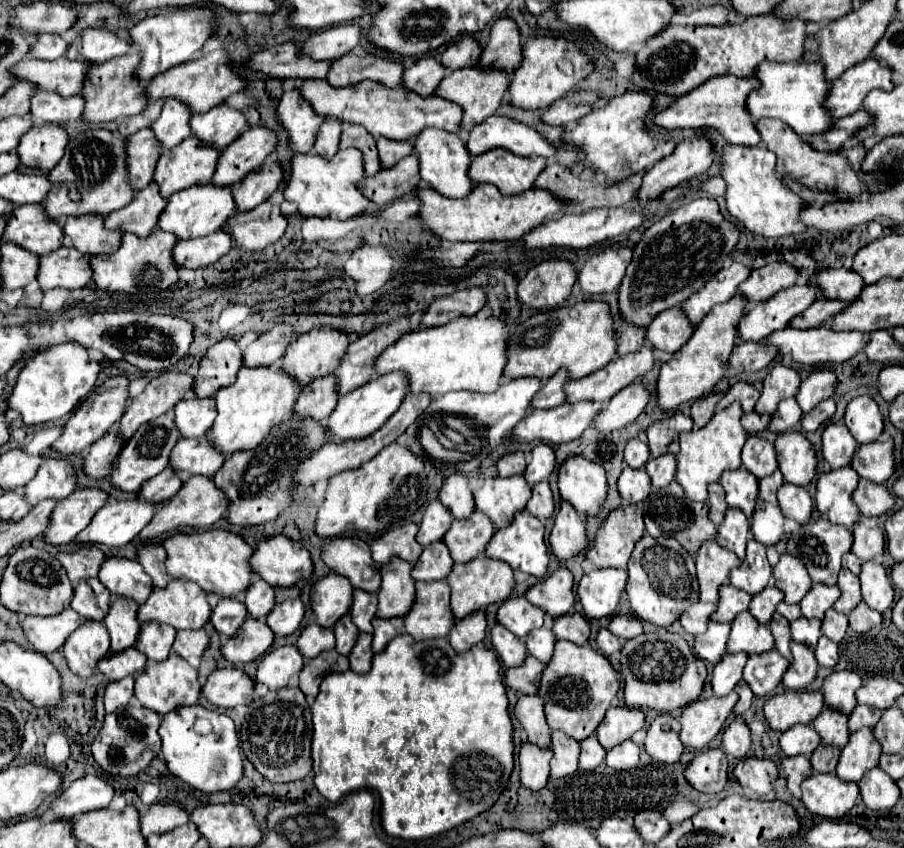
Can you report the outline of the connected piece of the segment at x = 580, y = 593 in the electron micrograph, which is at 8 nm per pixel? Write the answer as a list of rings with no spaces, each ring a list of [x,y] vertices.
[[[595,569],[585,573],[577,585],[577,597],[583,605],[583,613],[589,619],[611,617],[617,611],[621,591],[625,589],[625,569]]]

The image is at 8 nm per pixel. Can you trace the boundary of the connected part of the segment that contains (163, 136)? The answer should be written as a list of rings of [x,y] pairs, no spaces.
[[[175,97],[167,99],[167,103],[161,111],[161,117],[155,121],[155,127],[151,125],[151,129],[155,131],[155,137],[161,141],[163,149],[171,149],[171,147],[179,145],[179,141],[183,141],[185,137],[191,135],[189,119],[191,119],[191,109],[183,101],[175,99]]]

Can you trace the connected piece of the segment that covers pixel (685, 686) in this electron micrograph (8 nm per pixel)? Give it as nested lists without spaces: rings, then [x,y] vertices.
[[[667,629],[645,631],[629,641],[621,649],[621,677],[625,683],[627,707],[649,707],[655,711],[675,711],[699,699],[707,669],[687,645],[687,641]]]

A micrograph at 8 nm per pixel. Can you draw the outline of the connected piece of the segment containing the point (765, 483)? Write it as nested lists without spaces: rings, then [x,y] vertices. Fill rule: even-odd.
[[[777,469],[777,471],[771,473],[769,477],[759,479],[759,497],[763,497],[765,501],[771,501],[771,503],[777,505],[775,493],[777,493],[779,485],[783,485],[783,477],[781,477],[781,473],[779,473],[779,469]]]

